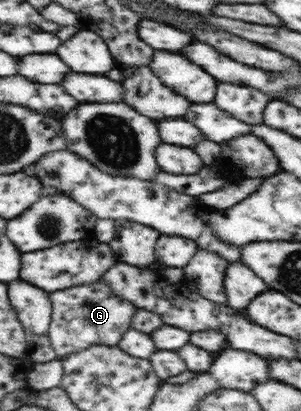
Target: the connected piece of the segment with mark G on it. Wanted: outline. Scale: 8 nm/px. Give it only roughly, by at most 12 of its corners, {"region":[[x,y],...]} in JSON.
{"region":[[106,282],[52,294],[60,358],[119,346],[138,306]]}

